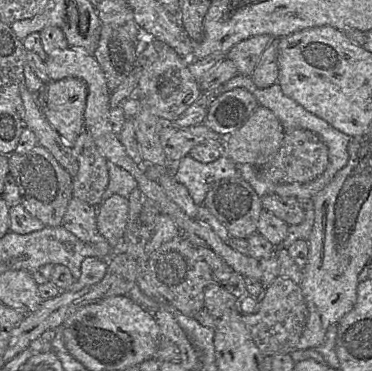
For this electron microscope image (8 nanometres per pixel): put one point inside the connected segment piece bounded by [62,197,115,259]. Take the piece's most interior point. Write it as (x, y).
(80, 219)

